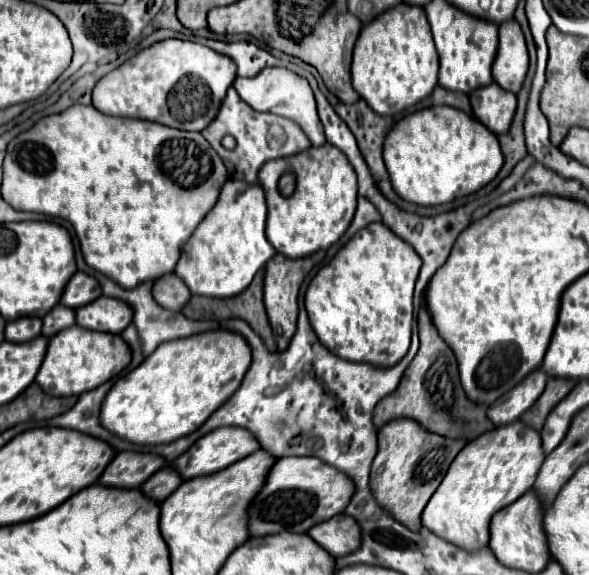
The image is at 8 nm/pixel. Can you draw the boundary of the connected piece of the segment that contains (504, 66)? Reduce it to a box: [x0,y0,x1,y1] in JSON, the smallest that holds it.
[492,19,528,93]

